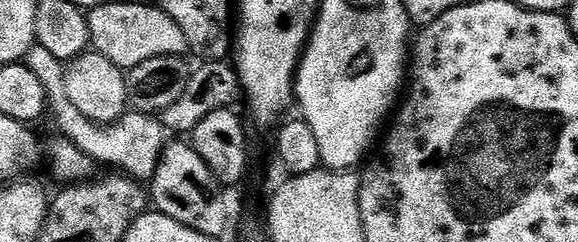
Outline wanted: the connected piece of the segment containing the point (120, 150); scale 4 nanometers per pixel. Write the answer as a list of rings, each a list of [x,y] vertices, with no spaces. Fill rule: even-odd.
[[[35,44],[25,56],[23,63],[35,74],[43,88],[47,90],[50,117],[53,116],[59,133],[98,165],[107,164],[117,166],[126,175],[139,182],[152,181],[155,170],[158,168],[159,158],[167,143],[167,133],[160,119],[148,113],[128,111],[116,122],[109,125],[99,125],[79,113],[66,92],[66,78],[64,63],[48,53],[41,45]]]

